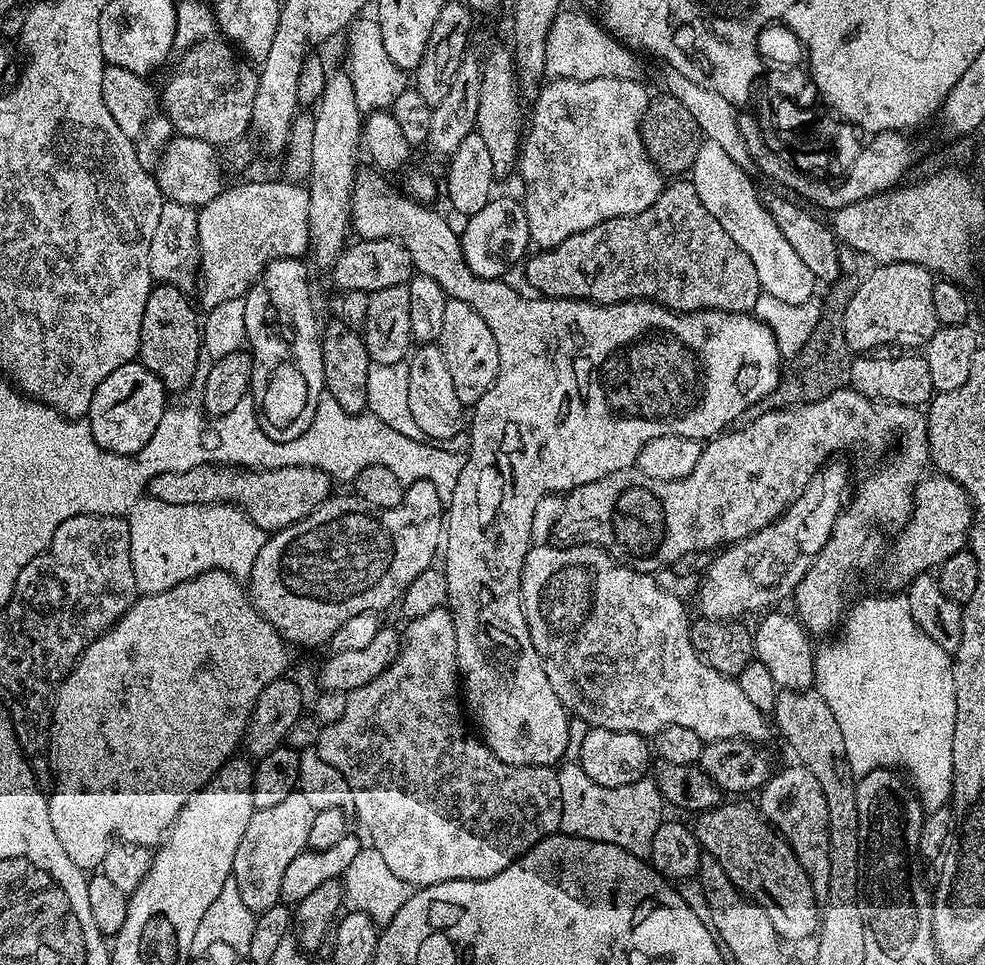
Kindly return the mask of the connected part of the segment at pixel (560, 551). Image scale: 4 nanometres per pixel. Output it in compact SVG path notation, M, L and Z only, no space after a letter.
M584 542L588 544L573 543L571 546L553 546L551 543L538 544L529 547L524 559L524 573L520 576L520 601L522 610L526 614L526 626L530 630L530 638L534 642L534 650L544 663L546 678L550 678L550 686L554 686L554 694L563 702L569 713L585 719L591 727L605 728L606 730L622 730L623 732L637 732L639 736L651 737L662 726L686 726L694 730L698 738L704 741L710 740L742 740L745 742L760 742L770 732L770 720L765 713L746 698L745 691L736 678L724 676L718 670L714 670L701 656L696 653L692 645L692 629L690 616L684 613L685 601L679 596L668 593L660 585L655 575L639 572L638 569L627 563L619 564L608 552L600 549L601 545L596 542Z

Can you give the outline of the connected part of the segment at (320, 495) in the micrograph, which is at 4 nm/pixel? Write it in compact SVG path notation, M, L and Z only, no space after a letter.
M203 464L194 470L163 472L148 483L147 495L174 506L231 504L239 508L265 534L280 532L306 518L333 495L334 481L321 468L282 466L281 468L238 468L227 464Z

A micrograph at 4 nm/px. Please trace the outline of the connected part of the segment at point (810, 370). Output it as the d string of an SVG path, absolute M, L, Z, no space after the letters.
M842 274L835 283L827 285L823 304L818 318L818 326L814 326L814 334L802 346L797 356L791 357L792 364L783 369L778 386L770 395L761 398L754 406L742 410L740 420L744 424L762 418L762 414L777 408L797 408L799 404L813 404L838 390L849 387L852 379L853 353L846 342L844 315L850 298L858 290L860 280L857 277Z

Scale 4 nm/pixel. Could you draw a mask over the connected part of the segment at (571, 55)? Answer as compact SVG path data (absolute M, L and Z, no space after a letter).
M562 10L557 14L546 38L546 73L549 77L557 80L641 79L639 62L623 48L625 45L611 31L597 24L580 12Z

